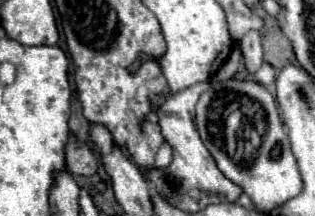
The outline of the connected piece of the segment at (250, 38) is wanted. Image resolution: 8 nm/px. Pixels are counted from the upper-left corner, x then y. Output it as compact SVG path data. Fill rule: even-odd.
M248 31L240 39L240 49L242 49L244 61L246 61L246 69L250 73L256 73L260 69L260 65L264 63L262 45L260 45L260 31Z

